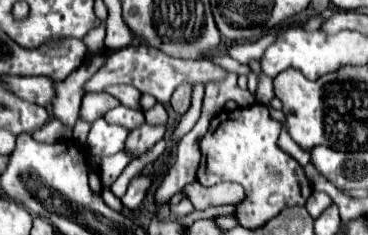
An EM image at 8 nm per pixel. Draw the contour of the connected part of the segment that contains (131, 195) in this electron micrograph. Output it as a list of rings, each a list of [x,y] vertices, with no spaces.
[[[135,176],[127,188],[127,194],[121,198],[123,206],[129,210],[135,210],[141,206],[141,202],[145,200],[147,192],[153,186],[153,176]]]

